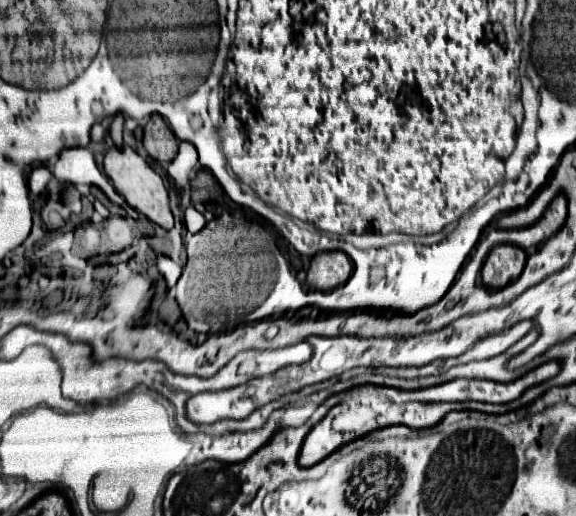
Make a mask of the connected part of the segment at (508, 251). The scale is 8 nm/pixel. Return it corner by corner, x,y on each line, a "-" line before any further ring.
497,245
487,255
487,261
481,269
481,279
487,289
501,289
509,283
513,283
523,267
525,267
527,255
523,249
513,245

